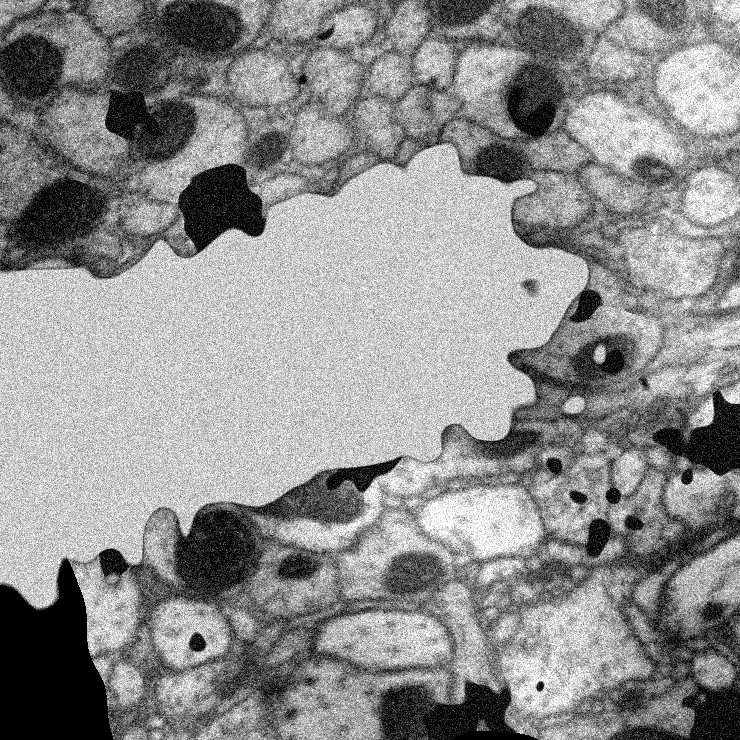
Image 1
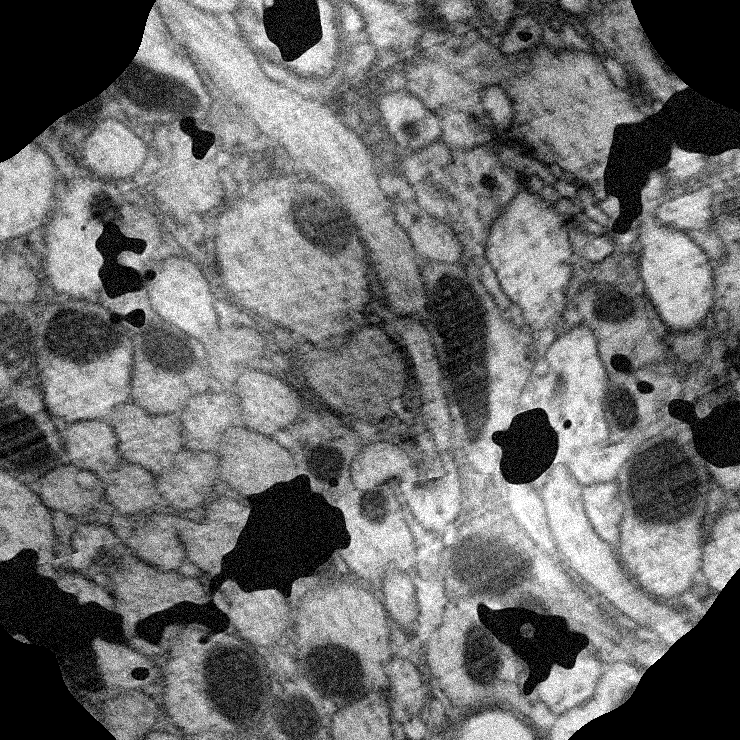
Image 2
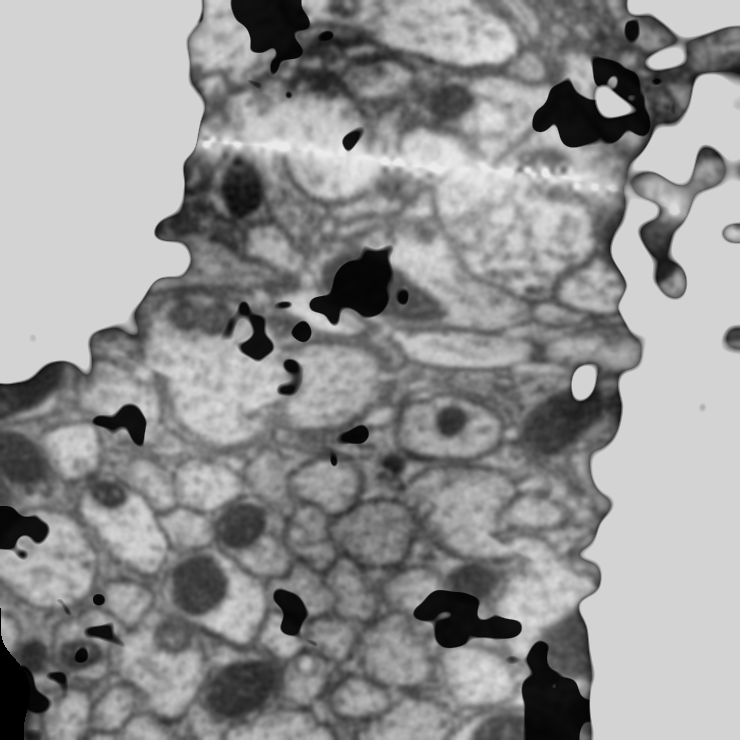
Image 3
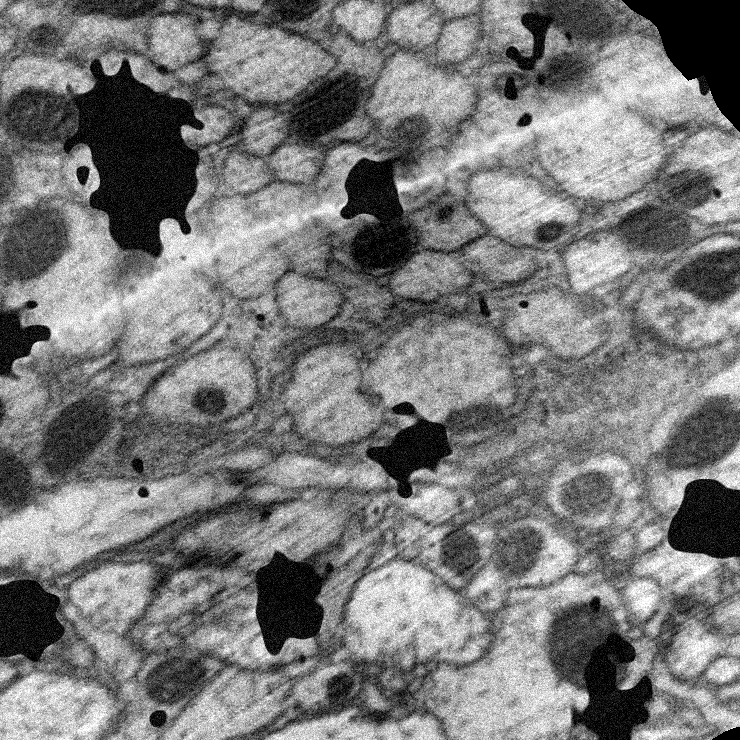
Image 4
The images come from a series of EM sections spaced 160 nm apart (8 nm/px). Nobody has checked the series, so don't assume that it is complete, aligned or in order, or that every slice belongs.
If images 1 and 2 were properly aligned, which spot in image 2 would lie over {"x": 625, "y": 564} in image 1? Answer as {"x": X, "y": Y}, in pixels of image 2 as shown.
{"x": 511, "y": 106}

